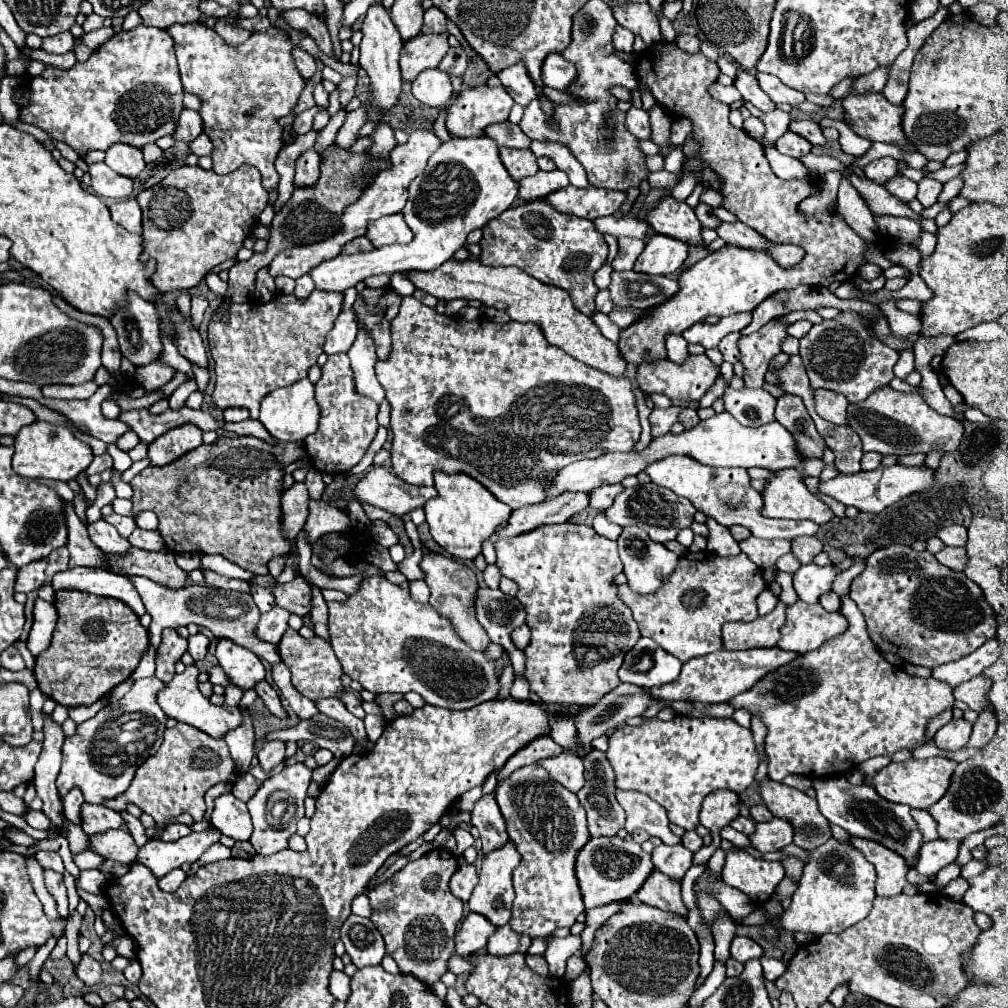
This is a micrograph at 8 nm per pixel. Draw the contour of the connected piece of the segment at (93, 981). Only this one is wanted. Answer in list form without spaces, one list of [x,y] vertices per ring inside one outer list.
[[[82,956],[80,964],[76,966],[76,972],[78,972],[78,978],[86,986],[96,986],[102,980],[102,966],[100,966],[100,962],[96,962],[90,956]]]

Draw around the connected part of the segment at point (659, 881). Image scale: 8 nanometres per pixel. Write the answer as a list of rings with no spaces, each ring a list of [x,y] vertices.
[[[654,868],[652,874],[648,876],[648,880],[640,886],[636,898],[644,904],[686,916],[686,908],[684,908],[682,896],[680,896],[680,882],[666,876],[658,868]]]

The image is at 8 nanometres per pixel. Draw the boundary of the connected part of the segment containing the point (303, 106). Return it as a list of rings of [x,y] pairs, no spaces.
[[[315,59],[316,72],[314,76],[305,84],[304,90],[302,91],[296,106],[292,110],[292,114],[298,115],[301,112],[312,108],[315,105],[313,97],[314,86],[322,80],[321,74],[325,65],[320,59]]]

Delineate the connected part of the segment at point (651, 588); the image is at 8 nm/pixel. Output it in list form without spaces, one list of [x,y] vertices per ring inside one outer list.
[[[624,528],[624,532],[618,538],[618,552],[620,560],[624,564],[624,574],[628,578],[628,586],[632,592],[640,596],[654,594],[676,570],[678,558],[674,552],[670,552],[664,544],[650,540],[650,536],[642,528]]]

